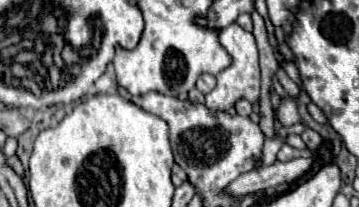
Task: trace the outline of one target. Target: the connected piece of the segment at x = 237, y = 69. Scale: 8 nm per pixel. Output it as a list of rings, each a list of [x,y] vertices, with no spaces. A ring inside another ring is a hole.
[[[231,23],[229,27],[225,27],[221,31],[219,39],[221,39],[221,45],[227,49],[227,53],[233,57],[233,63],[217,75],[217,87],[205,95],[205,105],[211,111],[229,111],[239,99],[247,99],[247,101],[255,103],[259,99],[261,69],[259,69],[259,53],[257,53],[253,33],[245,31],[237,23]]]

